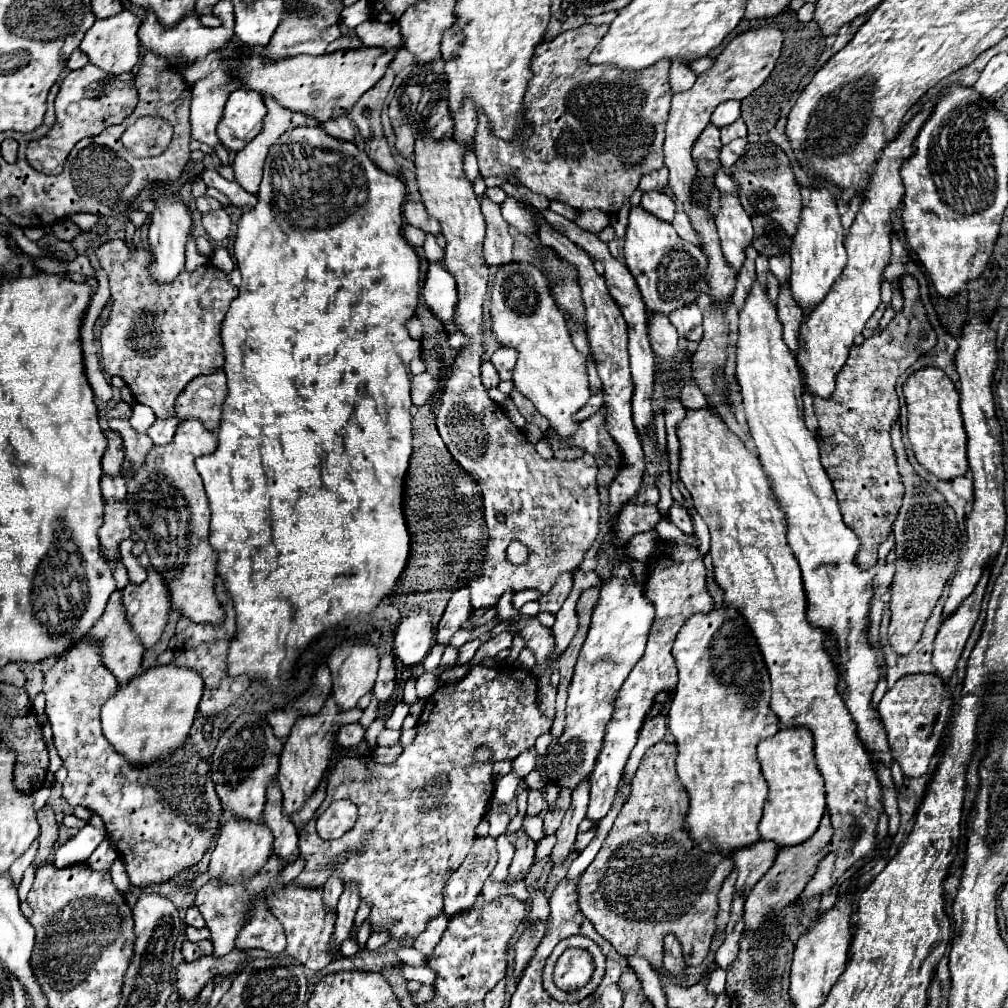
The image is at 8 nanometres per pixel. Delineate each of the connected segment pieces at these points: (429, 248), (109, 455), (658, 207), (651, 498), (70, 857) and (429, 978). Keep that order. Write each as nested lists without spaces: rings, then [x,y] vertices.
[[[427,234],[427,240],[425,240],[425,256],[429,262],[441,262],[443,256],[445,256],[445,250],[435,242],[435,236],[433,234]]]
[[[101,418],[99,424],[101,424],[101,430],[105,432],[107,436],[107,448],[105,448],[105,454],[103,454],[103,460],[101,460],[101,466],[103,466],[103,472],[109,474],[109,476],[117,476],[121,472],[121,462],[125,458],[125,450],[123,450],[123,442],[119,438],[119,434],[111,432],[107,428],[107,418]]]
[[[657,190],[645,192],[641,198],[641,206],[665,222],[671,222],[675,216],[675,200],[665,192],[657,192]]]
[[[655,484],[645,486],[645,488],[639,492],[637,498],[641,498],[641,496],[643,496],[643,500],[645,500],[645,502],[641,502],[641,504],[657,504],[657,502],[659,502],[659,490],[657,490]]]
[[[87,824],[85,828],[79,830],[77,836],[73,836],[69,842],[65,842],[61,848],[57,848],[57,852],[53,856],[53,866],[67,868],[67,866],[85,862],[103,840],[105,840],[105,832]]]
[[[395,960],[395,964],[401,968],[401,974],[403,974],[403,978],[407,978],[407,980],[417,980],[417,982],[421,982],[421,984],[427,984],[427,986],[431,986],[433,984],[433,972],[427,968],[427,966],[421,966],[421,968],[413,968],[413,966],[409,966],[409,964],[405,964],[403,960]]]

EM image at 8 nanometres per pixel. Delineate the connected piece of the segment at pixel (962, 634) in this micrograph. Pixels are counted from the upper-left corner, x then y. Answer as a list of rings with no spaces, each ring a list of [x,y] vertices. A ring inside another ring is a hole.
[[[991,568],[983,570],[983,576],[979,578],[973,594],[969,594],[969,598],[965,598],[965,602],[961,602],[961,606],[953,614],[949,614],[949,618],[945,618],[939,626],[939,632],[935,638],[935,650],[933,650],[933,666],[937,670],[937,676],[943,682],[951,678],[955,664],[971,634],[971,628],[977,622],[981,600],[989,580],[989,570]]]

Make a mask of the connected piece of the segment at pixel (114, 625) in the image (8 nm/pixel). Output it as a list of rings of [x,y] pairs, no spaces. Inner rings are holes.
[[[121,592],[111,594],[103,616],[95,622],[95,626],[89,630],[89,633],[83,638],[79,638],[77,642],[87,640],[87,638],[95,638],[101,644],[101,664],[117,678],[119,684],[127,684],[133,676],[137,676],[137,672],[141,668],[145,648],[143,648],[137,634],[131,630],[131,626],[125,620],[125,612],[123,612],[123,606],[121,606]]]

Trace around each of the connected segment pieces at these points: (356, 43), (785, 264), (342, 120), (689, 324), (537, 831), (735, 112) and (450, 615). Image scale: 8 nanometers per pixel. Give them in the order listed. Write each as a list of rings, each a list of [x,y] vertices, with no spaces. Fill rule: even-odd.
[[[341,36],[335,42],[331,42],[327,46],[327,52],[335,52],[335,50],[345,50],[345,48],[361,48],[361,40],[357,36]]]
[[[789,254],[773,256],[769,259],[769,269],[772,272],[780,285],[785,282],[791,274],[791,257]]]
[[[343,114],[339,118],[325,120],[325,122],[321,122],[321,128],[325,128],[335,138],[345,138],[345,140],[353,140],[355,134],[357,134],[357,126],[349,118],[349,114]]]
[[[691,302],[691,304],[683,306],[683,308],[673,310],[673,314],[671,314],[669,318],[671,318],[673,326],[677,328],[677,332],[679,332],[681,336],[687,336],[689,330],[693,330],[695,326],[701,324],[703,312],[701,312],[701,308],[697,306],[697,302]]]
[[[525,816],[523,828],[525,828],[525,832],[527,832],[535,842],[539,842],[539,840],[545,836],[545,832],[543,832],[543,818],[541,818],[541,816]]]
[[[729,100],[729,102],[721,104],[721,106],[717,106],[717,110],[711,116],[711,122],[721,128],[721,126],[727,126],[727,124],[735,122],[739,116],[741,116],[741,102]]]
[[[459,588],[447,608],[445,608],[445,614],[437,626],[437,642],[439,644],[449,644],[451,636],[463,626],[463,622],[471,616],[473,608],[471,608],[471,598],[469,598],[469,588]]]

